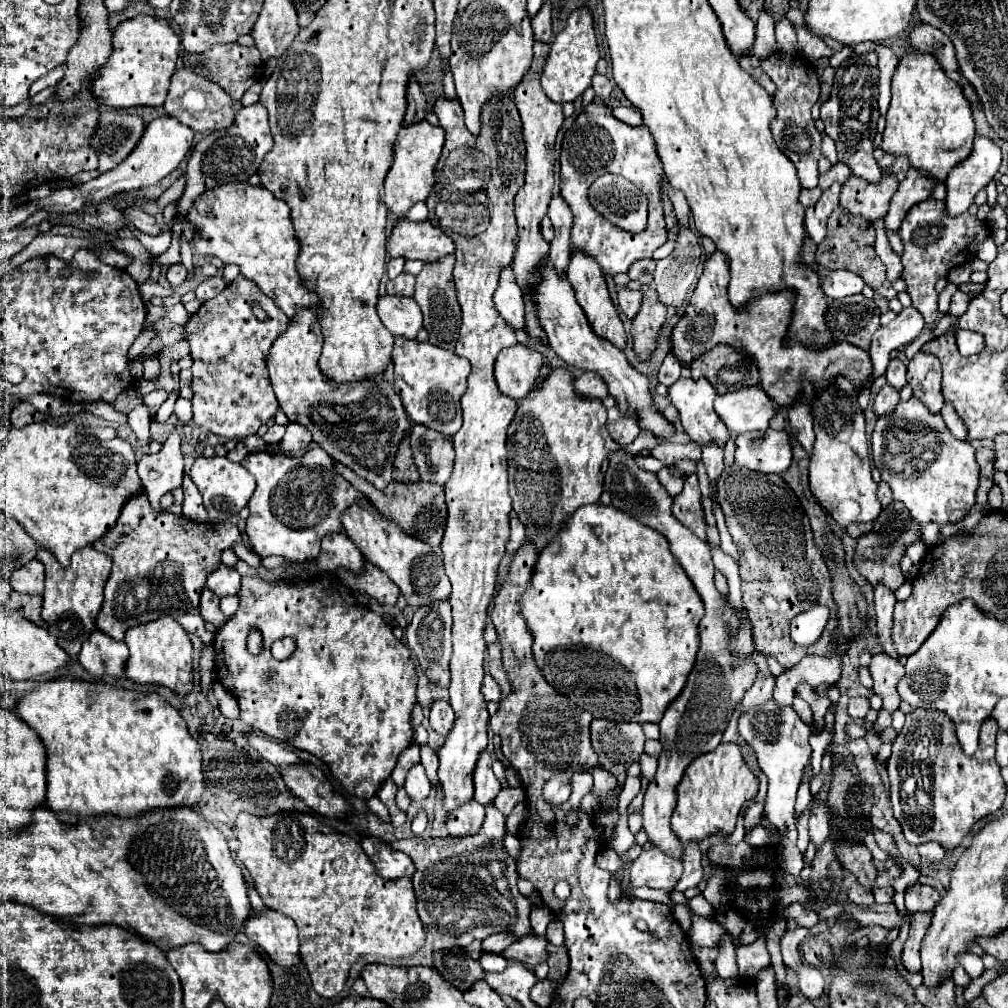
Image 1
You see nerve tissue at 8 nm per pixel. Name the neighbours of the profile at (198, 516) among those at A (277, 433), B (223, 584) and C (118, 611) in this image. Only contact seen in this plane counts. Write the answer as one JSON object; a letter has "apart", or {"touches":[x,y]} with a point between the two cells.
{"A":"apart","B":"apart","C":{"touches":[194,521]}}

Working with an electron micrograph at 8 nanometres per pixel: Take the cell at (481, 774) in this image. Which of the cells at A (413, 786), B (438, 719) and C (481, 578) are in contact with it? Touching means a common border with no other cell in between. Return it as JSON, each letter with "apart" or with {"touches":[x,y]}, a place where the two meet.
{"A":"apart","B":"apart","C":{"touches":[473,773]}}

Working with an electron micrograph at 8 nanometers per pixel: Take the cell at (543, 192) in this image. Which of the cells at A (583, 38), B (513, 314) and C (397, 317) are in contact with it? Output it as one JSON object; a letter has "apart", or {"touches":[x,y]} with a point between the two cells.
{"A":{"touches":[546,94]},"B":{"touches":[522,295]},"C":"apart"}

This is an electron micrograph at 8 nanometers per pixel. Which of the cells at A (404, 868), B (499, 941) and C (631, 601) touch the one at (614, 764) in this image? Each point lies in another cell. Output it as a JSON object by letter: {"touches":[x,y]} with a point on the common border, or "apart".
{"A":"apart","B":"apart","C":{"touches":[617,721]}}

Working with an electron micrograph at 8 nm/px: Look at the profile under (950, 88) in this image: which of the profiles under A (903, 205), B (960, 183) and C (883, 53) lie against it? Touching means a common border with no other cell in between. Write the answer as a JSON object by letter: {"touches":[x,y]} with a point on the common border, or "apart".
{"A":{"touches":[924,175]},"B":{"touches":[963,160]},"C":{"touches":[891,88]}}

